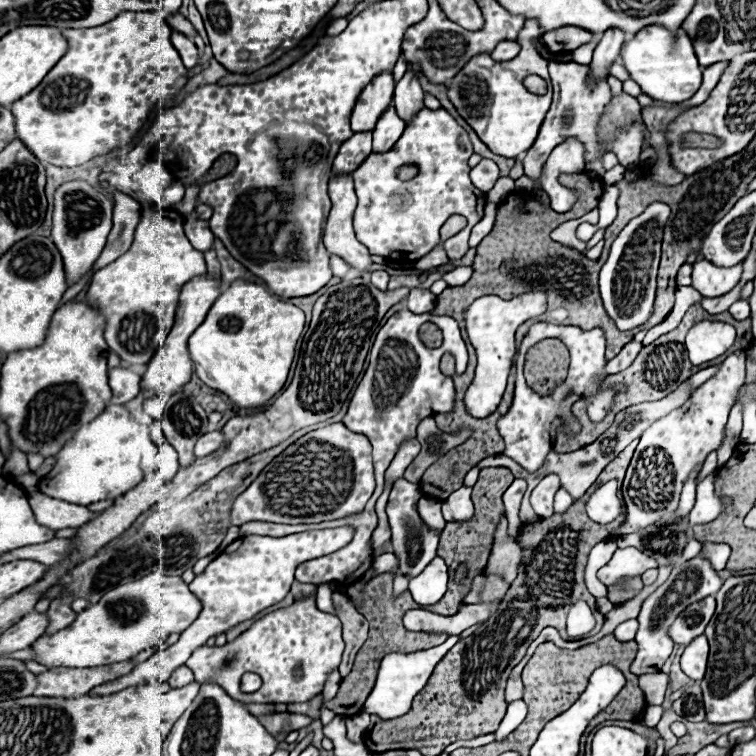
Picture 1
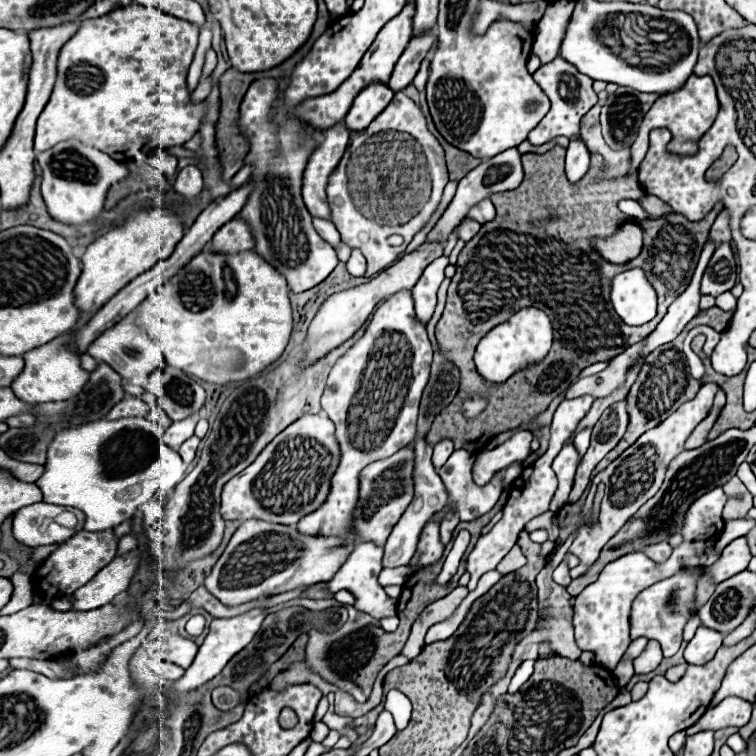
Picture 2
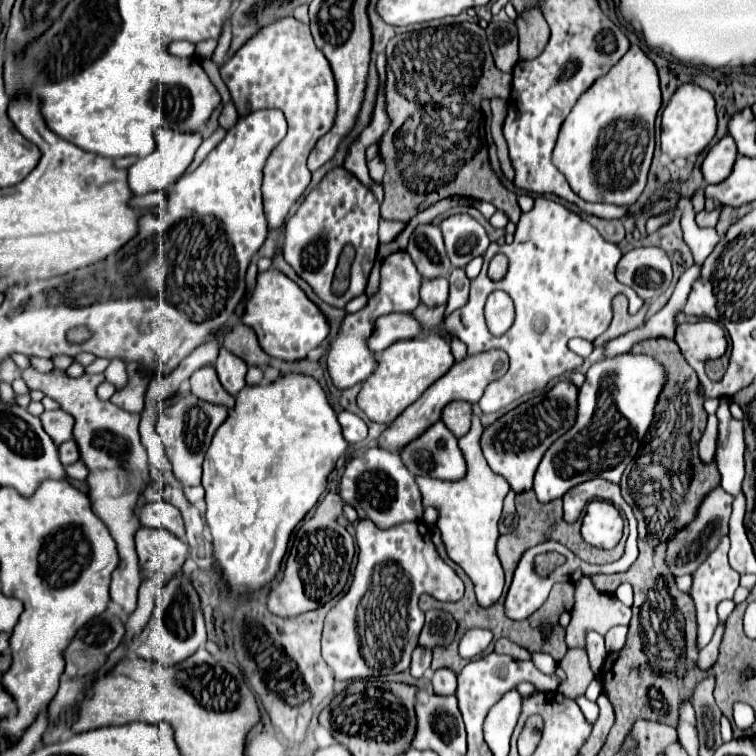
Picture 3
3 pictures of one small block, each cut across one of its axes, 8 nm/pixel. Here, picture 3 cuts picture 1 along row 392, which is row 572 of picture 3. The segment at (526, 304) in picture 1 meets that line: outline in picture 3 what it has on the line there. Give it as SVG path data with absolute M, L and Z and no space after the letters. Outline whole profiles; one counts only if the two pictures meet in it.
M474 406L472 426L468 434L458 438L458 446L462 450L464 460L472 460L466 464L466 476L456 482L432 480L428 476L416 476L416 484L422 494L422 504L438 510L436 526L440 530L442 542L446 546L446 554L454 560L472 580L478 604L492 606L502 590L504 590L504 570L496 556L496 540L498 540L498 520L502 512L502 500L508 494L508 482L502 476L490 472L488 462L480 450L480 432L482 424L478 418L478 408Z

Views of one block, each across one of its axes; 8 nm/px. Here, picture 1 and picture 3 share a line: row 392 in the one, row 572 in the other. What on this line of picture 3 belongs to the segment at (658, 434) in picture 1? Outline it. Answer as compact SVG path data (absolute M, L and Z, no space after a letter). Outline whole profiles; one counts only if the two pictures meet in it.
M724 536L718 544L716 550L712 550L708 554L708 558L698 566L698 570L692 574L692 588L688 590L692 602L694 602L694 608L696 608L696 622L698 622L698 636L696 636L696 648L702 650L716 626L718 626L718 616L716 616L716 606L722 602L722 600L728 600L734 596L734 590L738 588L738 580L740 580L740 574L736 570L732 570L732 566L728 564L728 548L730 548L730 540L728 536Z

